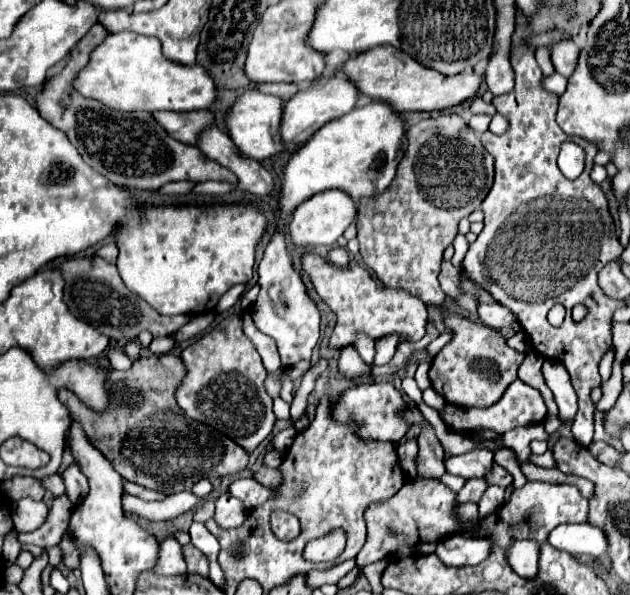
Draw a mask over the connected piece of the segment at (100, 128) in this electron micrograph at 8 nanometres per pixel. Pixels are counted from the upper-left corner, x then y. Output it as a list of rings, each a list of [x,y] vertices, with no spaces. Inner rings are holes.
[[[97,22],[87,36],[71,50],[67,66],[55,74],[49,82],[43,84],[43,90],[37,94],[37,110],[39,114],[49,120],[55,128],[63,130],[69,142],[81,152],[83,160],[99,174],[109,178],[113,184],[123,184],[131,190],[157,190],[167,182],[177,180],[193,180],[193,182],[207,182],[207,180],[221,180],[229,184],[237,184],[237,178],[217,164],[215,160],[207,158],[197,146],[189,146],[183,142],[173,140],[161,124],[153,118],[151,112],[121,112],[113,110],[93,98],[81,96],[73,88],[75,76],[89,64],[89,54],[105,40],[109,32]]]

